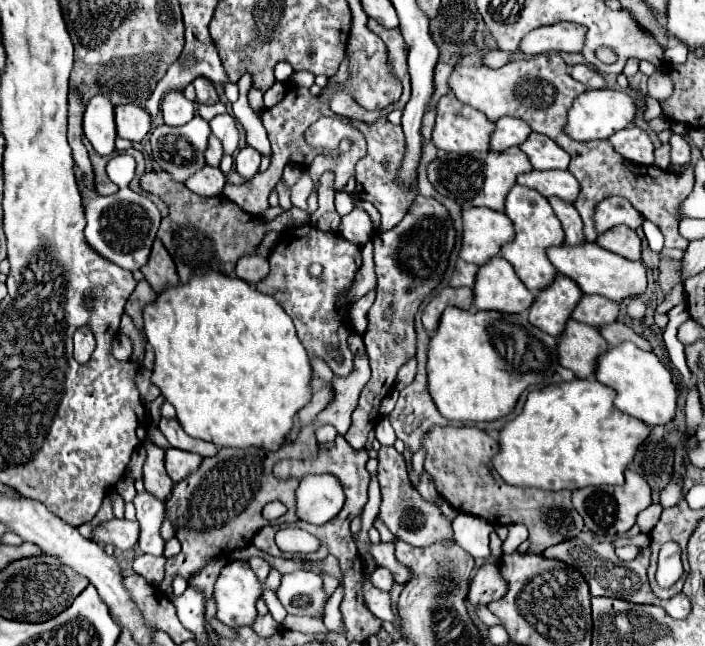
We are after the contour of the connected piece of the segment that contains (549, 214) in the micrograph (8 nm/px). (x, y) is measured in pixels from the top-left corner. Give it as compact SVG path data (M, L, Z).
M515 185L509 191L507 203L505 203L505 213L513 219L517 235L515 235L513 243L503 245L503 249L501 249L503 257L515 267L517 277L525 283L527 289L531 289L535 293L547 289L553 283L553 279L557 277L557 269L547 259L547 249L549 247L559 247L559 245L565 243L563 229L561 229L561 225L559 225L559 221L553 213L549 201L537 191L531 191L523 185Z

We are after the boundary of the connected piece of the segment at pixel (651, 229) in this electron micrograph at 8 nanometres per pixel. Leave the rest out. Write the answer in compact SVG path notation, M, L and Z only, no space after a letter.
M645 221L645 223L643 223L643 231L645 231L645 237L647 237L647 241L649 241L651 251L659 253L659 251L663 249L663 233L661 233L661 229L659 229L655 223Z

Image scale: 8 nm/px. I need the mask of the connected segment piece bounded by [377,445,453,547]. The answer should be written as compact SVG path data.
M381 445L379 451L377 451L377 461L379 461L379 467L377 467L379 475L377 475L377 479L379 479L381 495L383 495L379 517L385 521L389 531L397 539L401 539L405 543L411 543L411 545L417 545L417 547L427 547L427 545L433 545L437 541L453 541L451 523L445 521L445 517L435 509L433 503L425 501L417 493L417 489L411 487L403 455L397 453L395 447Z

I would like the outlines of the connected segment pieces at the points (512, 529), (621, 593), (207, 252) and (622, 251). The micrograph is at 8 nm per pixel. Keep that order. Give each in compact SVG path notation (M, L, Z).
M517 523L517 525L509 525L509 537L503 541L503 553L513 553L525 539L527 539L527 527Z
M571 539L571 541L563 541L555 547L549 547L545 549L543 553L545 557L555 557L559 561L565 561L567 565L573 565L575 569L579 569L589 587L591 587L591 595L599 597L617 597L617 599L625 599L629 603L639 603L639 605L659 605L659 607L665 607L667 613L675 619L681 619L681 617L687 617L689 615L689 599L683 595L683 593L677 593L673 595L671 599L663 601L659 597L653 595L649 583L647 583L647 567L649 567L649 551L641 553L639 557L635 557L633 561L621 561L617 555L615 555L615 549L611 543L595 543L595 545L585 545L581 539Z
M147 171L139 179L141 189L151 195L163 199L169 207L169 215L161 219L161 227L157 237L163 241L167 251L171 253L181 283L187 283L191 275L205 275L205 273L221 273L227 277L235 275L235 263L243 255L253 255L265 237L267 231L285 231L287 227L299 227L309 221L309 215L297 207L281 213L271 223L261 221L257 215L249 215L225 195L219 197L201 197L189 191L185 185L175 185L175 181L165 171Z
M617 225L617 227L601 233L595 243L629 261L641 259L641 239L637 237L637 233L633 229L629 229L625 225Z

